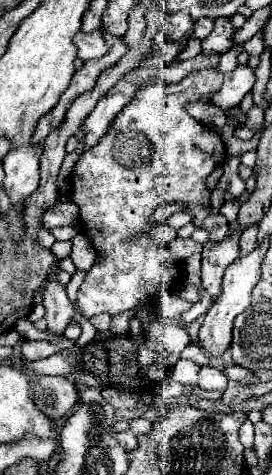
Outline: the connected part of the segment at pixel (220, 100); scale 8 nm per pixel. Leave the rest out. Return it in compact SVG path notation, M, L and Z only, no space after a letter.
M238 64L232 72L224 74L224 84L220 92L212 96L212 104L226 110L232 106L238 106L242 98L252 90L256 82L256 74L248 64Z

